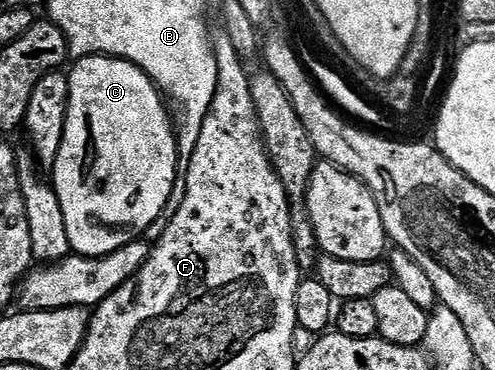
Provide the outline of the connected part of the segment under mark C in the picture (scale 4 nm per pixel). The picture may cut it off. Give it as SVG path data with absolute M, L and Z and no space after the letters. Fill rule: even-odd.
M91 54L73 64L75 66L71 65L68 70L70 99L64 140L56 156L52 185L60 200L60 208L66 210L64 225L68 227L71 251L83 258L103 258L105 254L141 239L146 229L164 212L180 178L178 135L176 126L170 123L167 103L159 87L139 66L122 58L108 58L105 54ZM78 197L94 198L94 210L86 210L85 204L78 202Z

